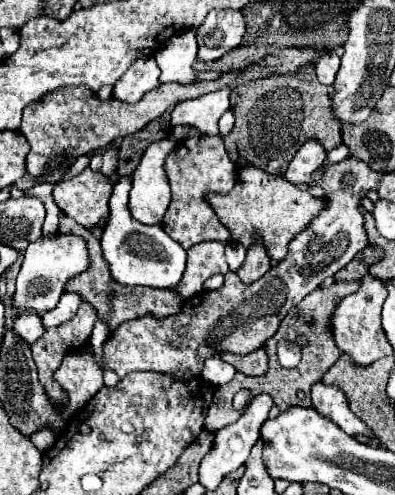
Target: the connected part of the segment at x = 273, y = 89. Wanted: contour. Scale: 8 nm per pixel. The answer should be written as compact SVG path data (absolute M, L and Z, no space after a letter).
M312 62L290 74L272 74L240 84L230 96L230 110L236 116L236 126L224 136L224 144L238 168L254 166L274 176L284 176L290 160L306 140L318 140L324 150L332 150L342 142L340 122L332 114L328 88L318 82Z

